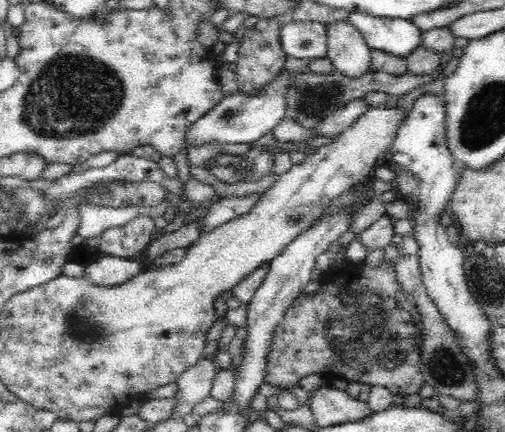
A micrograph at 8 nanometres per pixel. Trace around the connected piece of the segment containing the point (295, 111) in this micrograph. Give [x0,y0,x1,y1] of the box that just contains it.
[285,69,441,129]

